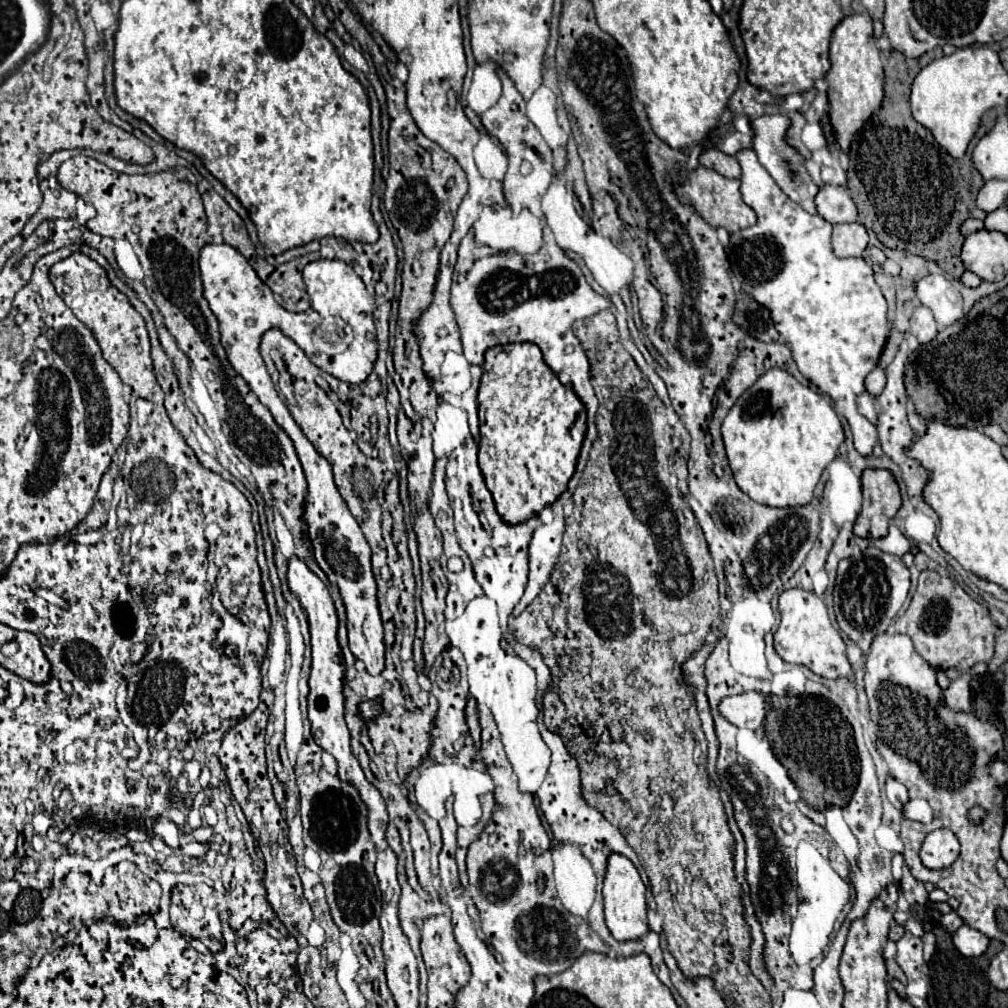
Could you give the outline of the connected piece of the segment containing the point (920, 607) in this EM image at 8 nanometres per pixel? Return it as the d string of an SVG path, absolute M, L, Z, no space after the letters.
M923 571L909 609L897 617L897 625L893 627L895 633L911 637L917 653L932 667L939 670L955 667L959 671L959 677L945 689L945 701L957 711L971 711L969 681L973 665L991 661L995 649L997 627L991 621L989 611L973 601L953 579L941 577L937 571Z

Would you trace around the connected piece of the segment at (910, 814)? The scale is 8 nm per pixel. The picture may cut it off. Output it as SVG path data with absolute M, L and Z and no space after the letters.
M911 799L903 809L903 817L929 825L933 821L933 809L925 799Z

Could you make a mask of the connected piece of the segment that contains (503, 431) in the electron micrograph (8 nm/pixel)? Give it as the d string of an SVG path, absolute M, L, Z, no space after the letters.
M535 343L497 345L485 353L483 377L479 385L479 467L485 475L487 489L495 499L499 515L507 523L523 523L545 505L551 505L565 489L575 473L579 451L587 433L587 409L577 393L563 385L543 361L541 349Z

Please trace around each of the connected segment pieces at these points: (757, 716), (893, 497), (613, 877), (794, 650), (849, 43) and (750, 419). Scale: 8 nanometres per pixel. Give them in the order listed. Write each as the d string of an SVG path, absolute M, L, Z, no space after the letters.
M755 691L725 697L719 705L721 715L735 727L747 727L751 731L763 731L765 717L769 711L769 701Z
M889 469L863 471L863 509L855 521L853 533L865 539L887 535L891 517L901 507L899 485Z
M611 855L607 861L603 897L605 897L605 923L617 941L633 941L633 939L641 939L649 933L645 891L647 891L647 887L641 881L637 867L623 855Z
M787 589L779 597L779 613L781 623L775 633L775 651L783 661L805 665L815 675L821 675L825 679L851 677L851 663L847 659L845 641L841 639L839 631L831 625L827 607L821 597L817 597L813 591Z
M859 13L845 17L833 31L829 59L831 69L825 75L831 105L829 117L837 135L837 143L841 145L841 151L849 153L855 133L869 121L873 113L879 111L879 105L883 101L883 65L879 49L875 47L873 19Z
M769 369L763 377L749 387L737 403L731 407L729 415L721 427L729 465L733 469L735 481L743 493L753 501L769 507L793 507L807 505L813 497L813 489L823 473L823 469L837 457L837 447L843 443L843 425L833 409L833 405L813 391L801 385L793 375L783 369Z

